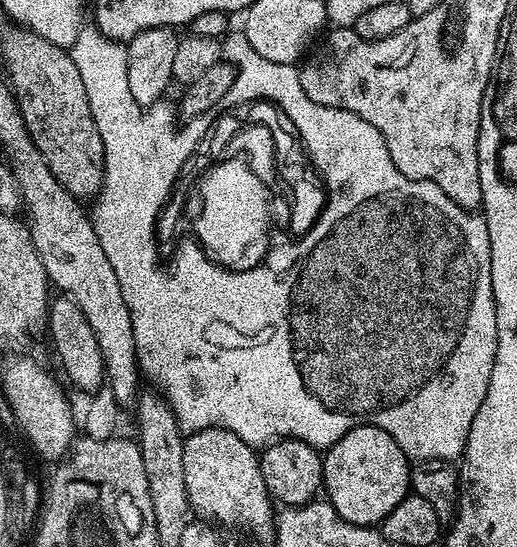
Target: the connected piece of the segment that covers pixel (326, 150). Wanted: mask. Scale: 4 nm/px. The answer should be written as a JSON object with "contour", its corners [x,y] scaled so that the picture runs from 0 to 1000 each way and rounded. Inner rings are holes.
{"contour":[[[180,46],[161,48],[159,59],[147,68],[147,75],[135,88],[135,102],[139,112],[147,112],[147,126],[155,126],[155,148],[162,148],[162,163],[170,170],[170,192],[174,194],[174,205],[182,216],[182,227],[186,236],[193,236],[193,254],[201,258],[201,324],[197,325],[197,342],[190,347],[186,362],[180,366],[182,386],[178,378],[178,406],[186,419],[186,433],[193,441],[193,448],[201,455],[201,464],[209,468],[209,477],[217,477],[217,492],[224,492],[224,514],[232,514],[232,536],[240,536],[240,550],[248,558],[251,567],[251,578],[255,580],[255,594],[259,596],[259,614],[263,616],[263,645],[267,647],[267,669],[273,684],[282,686],[290,693],[300,693],[306,698],[304,713],[311,717],[323,737],[337,750],[337,759],[344,766],[344,779],[352,782],[354,790],[373,792],[377,788],[393,788],[404,781],[424,781],[426,784],[441,784],[449,792],[456,792],[456,799],[464,799],[482,810],[485,817],[493,821],[513,819],[516,814],[540,804],[540,803],[578,803],[588,806],[596,814],[613,817],[617,821],[636,821],[650,806],[658,806],[658,799],[665,799],[665,792],[673,792],[681,784],[691,781],[733,781],[743,784],[743,792],[750,792],[758,799],[758,806],[766,806],[766,814],[774,814],[774,821],[785,830],[785,837],[795,843],[814,843],[818,839],[843,839],[849,843],[886,843],[894,837],[894,823],[901,817],[905,806],[905,792],[913,784],[913,770],[921,762],[921,748],[928,748],[928,733],[936,733],[936,718],[944,718],[944,704],[948,702],[948,691],[952,689],[952,667],[956,665],[956,654],[959,653],[959,631],[963,629],[963,603],[959,601],[959,558],[956,556],[956,537],[952,536],[952,470],[948,468],[948,442],[944,441],[944,419],[940,417],[940,402],[930,391],[913,386],[896,386],[894,380],[882,375],[882,367],[874,367],[874,360],[867,360],[867,353],[859,353],[859,346],[851,346],[851,338],[841,335],[830,335],[824,327],[785,327],[781,316],[774,316],[774,309],[766,309],[766,302],[758,294],[758,287],[750,280],[750,265],[743,258],[743,250],[727,236],[727,229],[712,229],[712,221],[704,221],[704,214],[689,214],[689,207],[673,207],[665,199],[650,199],[648,196],[629,196],[617,188],[607,188],[603,177],[596,177],[588,170],[588,155],[580,148],[576,139],[578,124],[569,119],[536,117],[534,112],[513,110],[511,104],[503,104],[495,91],[487,90],[487,82],[480,79],[480,71],[470,60],[445,60],[435,66],[429,79],[429,99],[435,113],[451,115],[456,124],[456,135],[453,139],[453,154],[441,163],[441,170],[433,170],[433,177],[426,185],[418,185],[418,192],[410,192],[410,199],[402,199],[391,210],[377,210],[373,218],[366,219],[358,229],[342,239],[337,234],[337,210],[340,218],[340,196],[323,185],[308,185],[284,197],[277,197],[271,190],[257,183],[253,165],[248,163],[248,126],[244,124],[244,97],[246,88],[238,84],[226,71],[211,71],[201,60],[193,60],[188,49]],[[433,196],[441,203],[456,199],[460,210],[468,218],[449,218],[449,232],[445,239],[437,239],[453,258],[468,258],[464,265],[456,265],[449,272],[449,280],[441,283],[418,283],[418,309],[429,305],[433,298],[441,298],[456,280],[464,276],[484,276],[491,283],[491,320],[495,320],[495,331],[507,346],[507,356],[511,356],[511,386],[515,386],[515,441],[511,441],[511,455],[507,455],[507,466],[480,488],[453,488],[453,484],[441,484],[441,481],[429,481],[422,477],[398,452],[398,441],[391,437],[391,430],[371,430],[375,437],[368,437],[368,444],[375,444],[375,452],[383,459],[348,459],[340,481],[333,484],[333,492],[325,495],[309,495],[302,492],[296,481],[296,446],[292,442],[292,410],[298,402],[298,388],[306,384],[306,375],[313,371],[315,356],[321,356],[325,346],[337,346],[340,335],[348,331],[360,302],[383,283],[383,276],[391,272],[395,258],[402,254],[402,247],[414,239],[414,232],[426,225],[426,218],[433,214]],[[573,225],[580,232],[580,239],[586,239],[586,247],[592,252],[592,261],[598,261],[602,283],[607,283],[609,298],[615,298],[617,305],[625,305],[625,318],[632,324],[632,333],[638,335],[640,349],[640,378],[634,378],[638,386],[627,393],[623,404],[615,404],[619,411],[607,415],[607,408],[588,408],[584,404],[584,419],[573,419],[573,375],[584,360],[584,342],[580,335],[573,331]]]}

